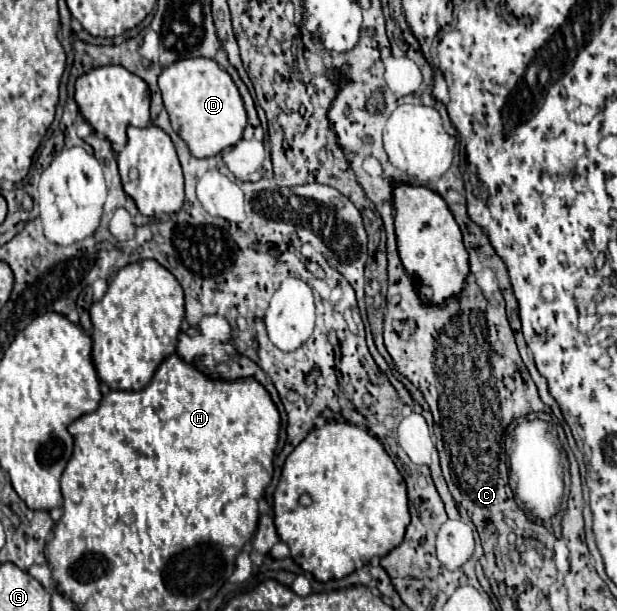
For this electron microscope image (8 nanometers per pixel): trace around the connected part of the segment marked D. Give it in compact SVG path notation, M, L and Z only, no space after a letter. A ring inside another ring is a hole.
M191 57L175 61L161 71L159 89L173 131L187 143L193 157L213 157L241 139L243 129L247 127L243 99L229 73L221 69L213 59Z

